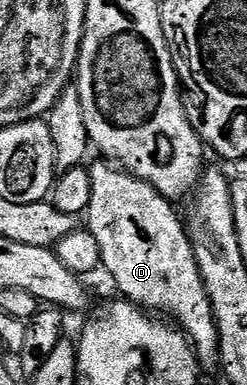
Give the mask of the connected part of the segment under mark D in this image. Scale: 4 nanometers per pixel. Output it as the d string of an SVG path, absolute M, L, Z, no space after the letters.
M100 162L88 168L91 201L87 229L95 241L99 241L103 271L113 278L114 285L125 294L122 296L128 302L175 321L176 326L189 336L202 368L216 368L221 362L217 322L182 216L180 219L173 208L176 206L151 184L108 162Z

